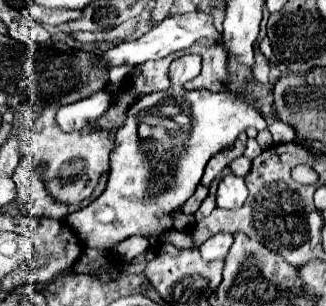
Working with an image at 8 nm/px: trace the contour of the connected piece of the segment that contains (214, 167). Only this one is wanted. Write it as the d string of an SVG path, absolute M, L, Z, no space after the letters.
M240 134L232 148L226 148L226 150L218 152L218 154L208 162L208 166L206 166L206 170L204 170L204 176L202 176L202 184L204 184L204 186L210 186L210 182L212 182L232 160L236 160L236 158L240 158L240 156L244 154L244 150L246 150L246 140L248 140L248 136L246 136L246 134Z

